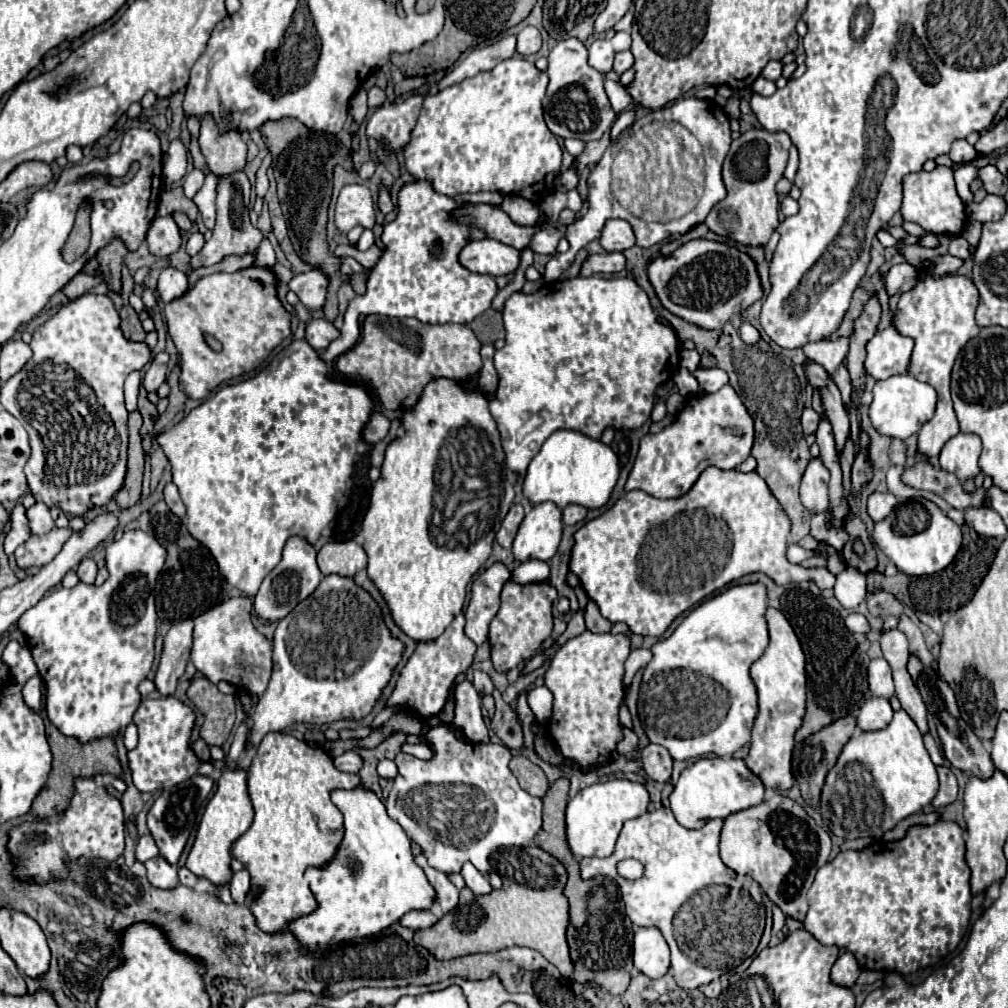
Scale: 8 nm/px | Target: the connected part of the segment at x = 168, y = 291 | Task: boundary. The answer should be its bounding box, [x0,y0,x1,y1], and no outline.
[157,266,185,302]

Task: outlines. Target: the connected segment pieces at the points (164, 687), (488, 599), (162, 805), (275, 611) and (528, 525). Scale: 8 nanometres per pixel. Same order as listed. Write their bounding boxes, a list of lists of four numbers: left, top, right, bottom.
[[153,620,193,698],[465,564,511,646],[147,776,213,866],[253,536,323,622],[513,502,561,562]]

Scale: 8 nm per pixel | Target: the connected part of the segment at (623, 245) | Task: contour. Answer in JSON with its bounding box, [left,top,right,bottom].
[599,220,635,252]

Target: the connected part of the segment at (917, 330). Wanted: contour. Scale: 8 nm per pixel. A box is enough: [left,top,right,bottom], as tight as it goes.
[893,270,979,458]

